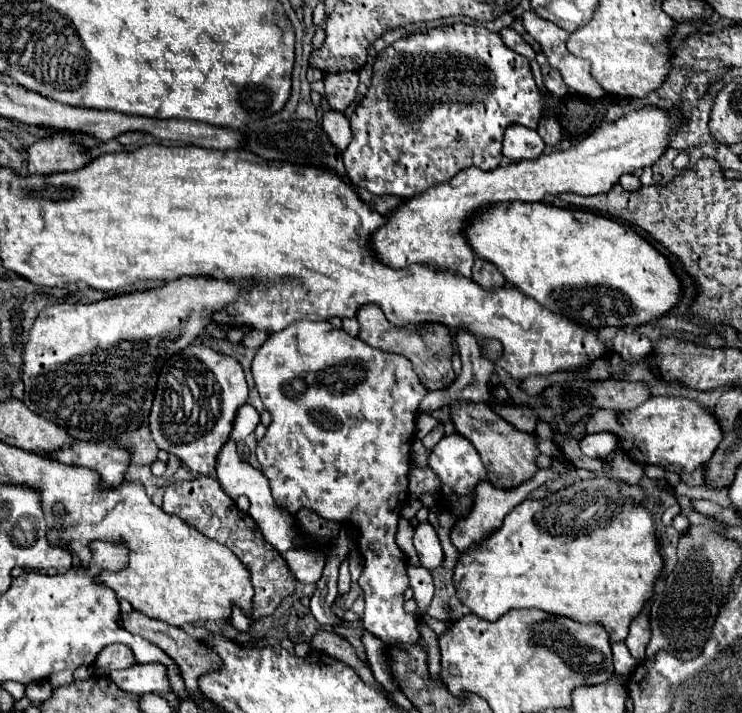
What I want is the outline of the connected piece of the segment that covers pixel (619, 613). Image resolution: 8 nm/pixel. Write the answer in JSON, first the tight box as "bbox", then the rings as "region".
{"bbox":[454,435,662,643],"region":[[[561,435],[562,451],[577,468],[592,469],[598,473],[596,479],[580,481],[568,489],[558,491],[540,501],[526,499],[514,507],[502,527],[494,529],[480,545],[460,553],[454,567],[454,587],[462,605],[470,607],[474,615],[496,621],[510,609],[540,609],[554,615],[572,617],[580,623],[602,623],[612,643],[620,643],[628,637],[630,621],[642,611],[644,603],[654,593],[654,581],[662,571],[662,555],[656,541],[656,529],[652,513],[646,507],[632,507],[618,493],[616,483],[638,483],[644,477],[644,465],[634,463],[628,455],[618,453],[612,461],[596,461],[584,457],[576,437]]]}

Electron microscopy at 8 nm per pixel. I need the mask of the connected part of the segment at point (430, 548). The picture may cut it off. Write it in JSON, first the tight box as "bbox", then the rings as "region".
{"bbox":[414,521,444,569],"region":[[[428,521],[418,523],[418,527],[414,531],[414,547],[418,551],[422,567],[426,567],[426,569],[438,567],[442,563],[442,559],[444,559],[438,533],[434,531],[434,527]]]}

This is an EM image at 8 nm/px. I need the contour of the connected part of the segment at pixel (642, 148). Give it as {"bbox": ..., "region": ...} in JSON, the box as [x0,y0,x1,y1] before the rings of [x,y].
{"bbox":[368,107,678,279],"region":[[[646,107],[628,113],[626,117],[616,119],[614,123],[602,123],[596,127],[590,135],[586,135],[582,141],[578,141],[574,147],[550,155],[540,155],[536,159],[522,159],[514,161],[508,167],[496,167],[490,171],[482,171],[476,167],[462,169],[458,175],[454,175],[446,183],[432,185],[430,189],[422,191],[420,195],[404,199],[398,209],[394,209],[390,215],[386,215],[386,223],[372,233],[368,239],[368,247],[376,261],[380,261],[386,267],[392,269],[406,269],[414,263],[418,265],[428,265],[432,269],[442,269],[450,273],[460,273],[468,279],[472,279],[472,263],[474,263],[474,253],[468,249],[462,229],[466,225],[466,219],[476,213],[478,209],[486,205],[494,205],[500,201],[544,201],[548,195],[560,195],[560,193],[576,193],[576,195],[598,195],[608,191],[614,183],[618,183],[618,177],[624,173],[634,173],[638,169],[644,169],[648,165],[654,165],[666,151],[666,137],[668,133],[678,125],[670,117],[670,113],[656,109],[656,107]]]}

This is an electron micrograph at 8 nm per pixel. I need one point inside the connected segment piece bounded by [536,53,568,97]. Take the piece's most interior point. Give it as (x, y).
(554, 84)

